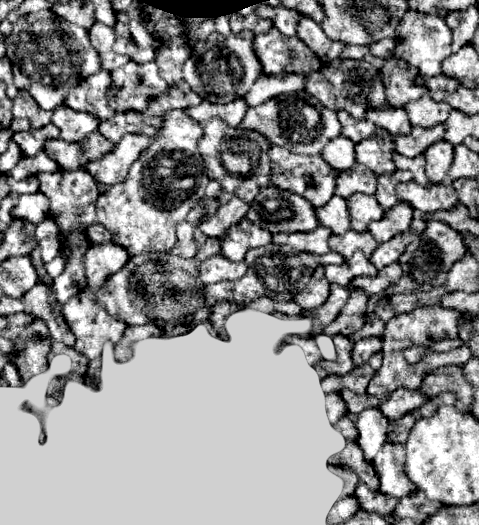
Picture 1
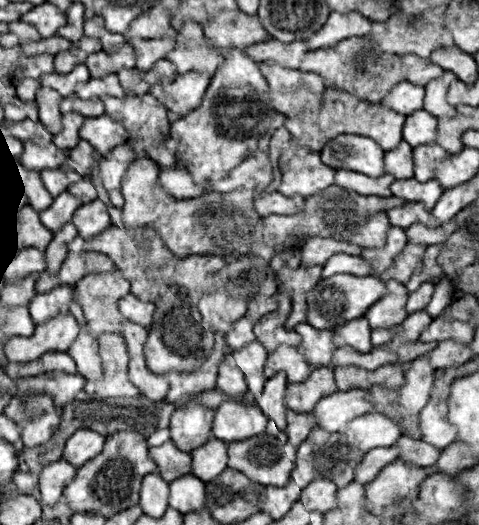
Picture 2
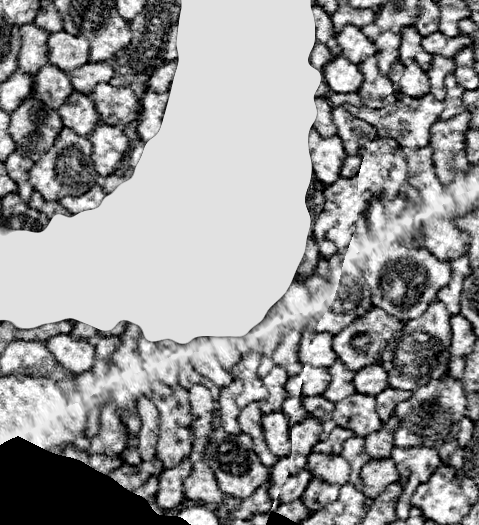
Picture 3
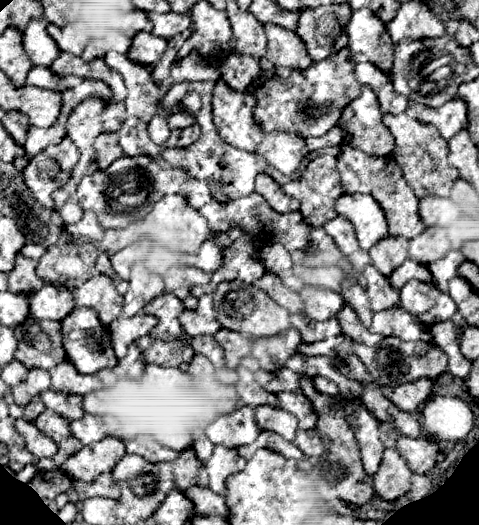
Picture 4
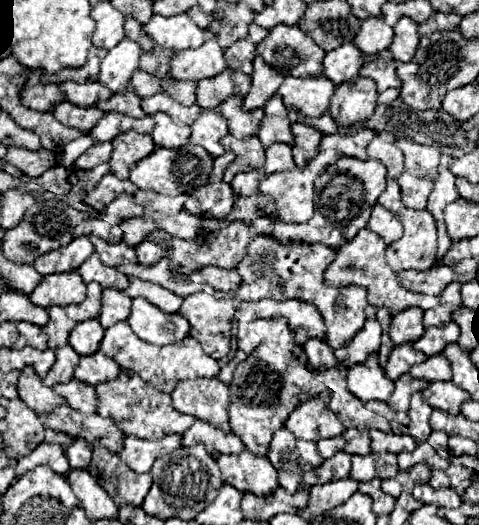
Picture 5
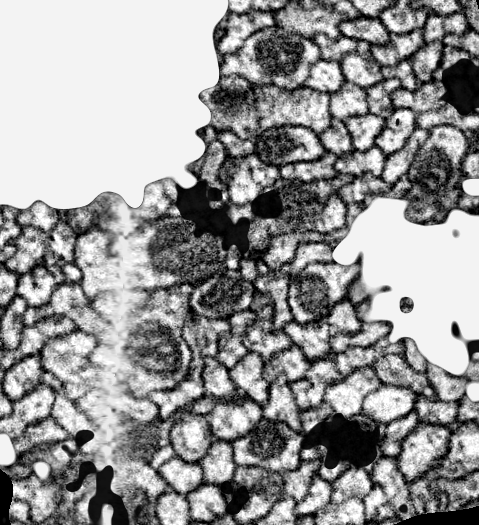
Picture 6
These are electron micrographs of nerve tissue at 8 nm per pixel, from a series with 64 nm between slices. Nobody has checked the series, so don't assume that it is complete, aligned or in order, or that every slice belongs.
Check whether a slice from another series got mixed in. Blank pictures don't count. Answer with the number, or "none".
none

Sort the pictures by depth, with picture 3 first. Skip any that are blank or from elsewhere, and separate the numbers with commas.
3, 1, 6, 2, 5, 4

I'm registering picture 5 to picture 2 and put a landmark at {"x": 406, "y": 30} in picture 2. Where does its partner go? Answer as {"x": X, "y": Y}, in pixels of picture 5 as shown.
{"x": 78, "y": 434}

